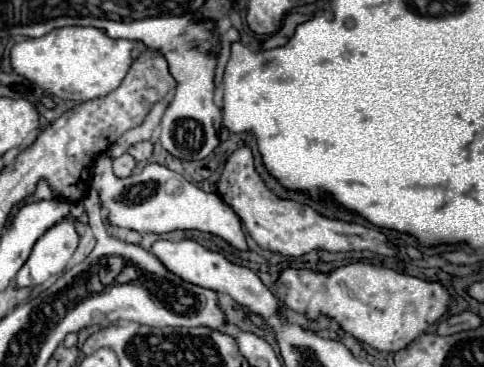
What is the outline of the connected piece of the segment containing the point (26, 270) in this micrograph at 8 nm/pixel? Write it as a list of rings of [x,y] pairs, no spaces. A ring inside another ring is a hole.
[[[67,218],[49,228],[33,246],[29,260],[17,272],[17,288],[33,288],[65,270],[79,244],[75,220]]]

